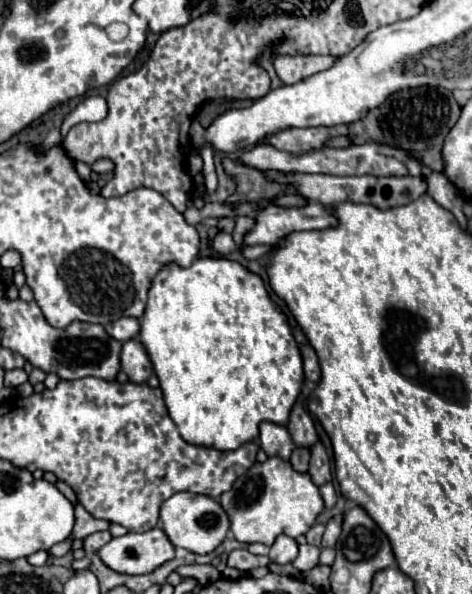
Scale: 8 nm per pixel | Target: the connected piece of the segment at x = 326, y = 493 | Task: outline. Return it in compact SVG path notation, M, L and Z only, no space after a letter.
M328 482L321 486L319 490L321 497L323 498L325 508L333 508L337 502L337 493L332 482Z

